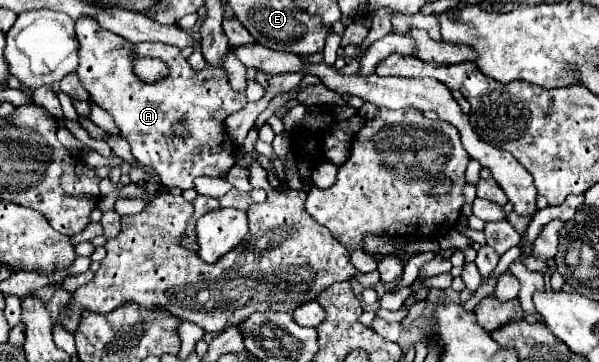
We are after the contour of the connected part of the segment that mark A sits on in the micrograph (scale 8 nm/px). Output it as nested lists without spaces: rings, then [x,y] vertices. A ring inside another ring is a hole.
[[[78,19],[76,35],[80,41],[80,67],[76,71],[80,83],[114,117],[120,135],[130,143],[132,155],[140,165],[152,167],[166,187],[180,187],[182,191],[194,189],[194,179],[200,175],[226,177],[238,159],[238,147],[234,141],[226,143],[228,133],[224,121],[248,103],[244,91],[230,87],[226,69],[206,65],[202,71],[194,71],[178,47],[164,43],[132,45],[120,35],[98,27],[94,19]],[[132,49],[138,55],[166,61],[170,75],[156,85],[140,83],[132,73]]]

